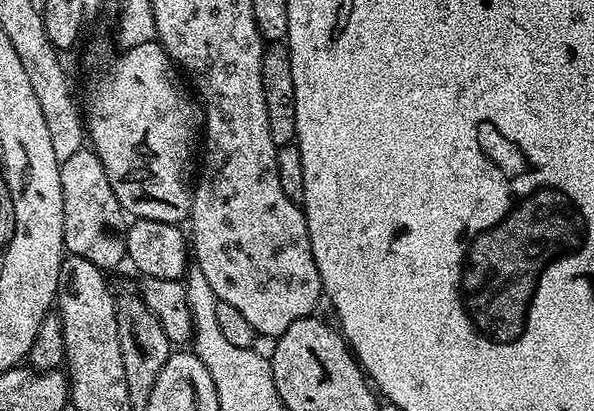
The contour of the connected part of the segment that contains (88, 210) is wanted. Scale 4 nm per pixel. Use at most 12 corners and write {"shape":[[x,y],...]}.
{"shape":[[91,149],[60,165],[64,249],[125,262],[126,212]]}

